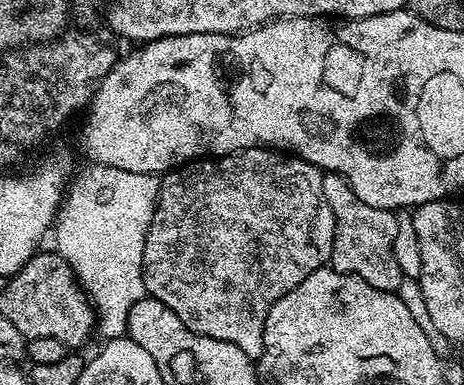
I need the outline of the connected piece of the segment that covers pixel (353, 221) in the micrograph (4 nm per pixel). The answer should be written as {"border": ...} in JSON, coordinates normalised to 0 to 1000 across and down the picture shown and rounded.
{"border":[[[703,449],[696,468],[696,509],[718,553],[716,699],[780,722],[800,748],[856,758],[866,730],[864,699],[851,675],[851,613],[858,558],[843,545],[800,540],[782,530],[752,486],[746,462]]]}

